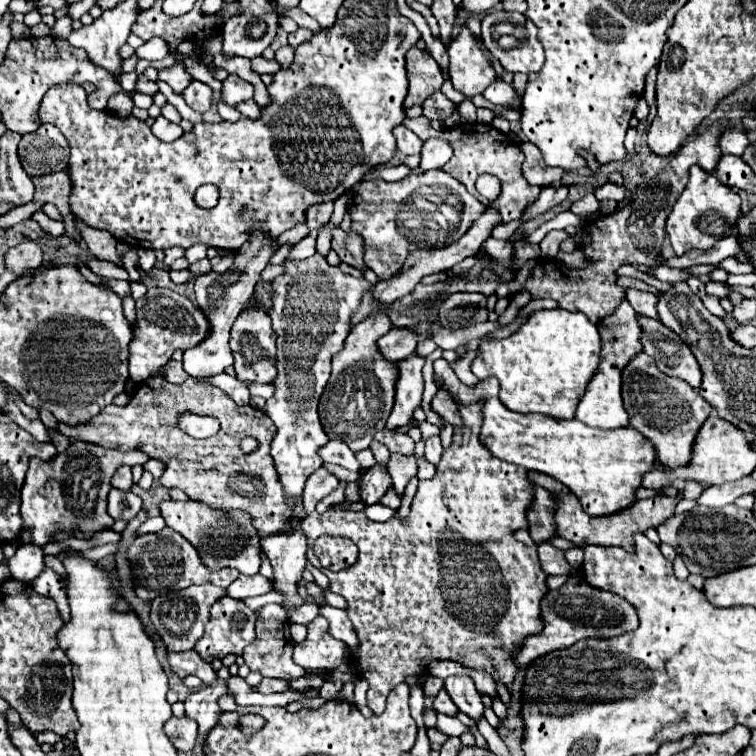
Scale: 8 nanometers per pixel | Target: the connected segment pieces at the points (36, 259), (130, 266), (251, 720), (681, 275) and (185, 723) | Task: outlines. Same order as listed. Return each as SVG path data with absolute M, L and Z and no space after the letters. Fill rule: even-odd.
M35 241L15 245L5 255L5 269L13 271L15 275L23 275L25 271L37 269L41 263L43 263L43 251Z
M131 248L127 252L121 254L120 257L123 261L123 268L125 268L129 274L129 281L131 282L139 281L140 274L136 267L136 263L138 262L139 259L137 250L135 248Z
M243 715L241 717L241 729L243 729L243 733L251 735L251 733L259 731L261 727L263 727L263 717L259 717L259 715Z
M661 265L661 269L659 267L655 269L655 277L661 281L669 281L669 283L685 283L691 277L691 273L687 273L683 269L673 269L673 267Z
M171 717L165 723L165 733L169 737L169 741L175 745L175 749L179 751L191 751L195 747L195 739L197 739L197 721L189 719L189 717Z

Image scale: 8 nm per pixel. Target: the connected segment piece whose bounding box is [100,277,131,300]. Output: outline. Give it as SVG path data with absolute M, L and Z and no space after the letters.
M100 277L100 279L103 281L103 285L111 288L122 300L131 293L129 281L105 279L104 277Z

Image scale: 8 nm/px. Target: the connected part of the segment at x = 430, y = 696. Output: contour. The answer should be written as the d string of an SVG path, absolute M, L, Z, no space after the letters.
M429 677L423 685L423 691L425 691L425 709L427 711L433 711L433 703L435 695L439 693L439 689L443 687L443 679L439 677Z

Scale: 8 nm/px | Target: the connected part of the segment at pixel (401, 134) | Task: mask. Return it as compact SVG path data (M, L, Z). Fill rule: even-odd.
M399 125L395 127L395 139L397 139L397 149L405 155L415 155L415 153L421 153L421 147L423 147L423 141L413 133L409 131L407 127Z

